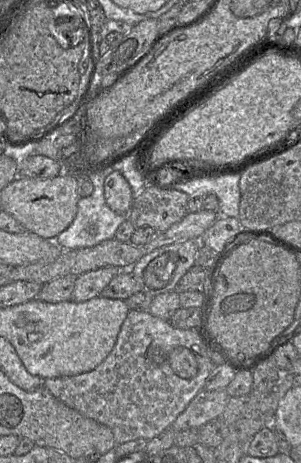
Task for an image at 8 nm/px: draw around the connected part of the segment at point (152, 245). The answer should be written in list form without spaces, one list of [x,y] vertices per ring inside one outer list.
[[[201,209],[198,212],[188,213],[179,222],[171,225],[163,232],[157,232],[155,237],[144,244],[147,254],[156,248],[173,244],[178,241],[199,239],[202,234],[219,217],[217,211]]]

